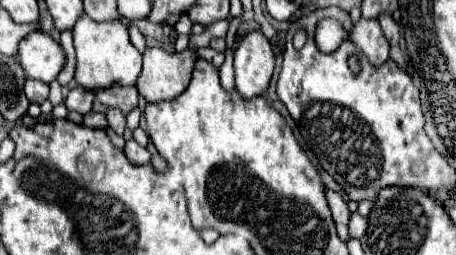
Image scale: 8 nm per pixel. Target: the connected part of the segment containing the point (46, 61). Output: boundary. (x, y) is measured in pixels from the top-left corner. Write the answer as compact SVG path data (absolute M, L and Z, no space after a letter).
M33 31L19 45L19 61L27 77L51 83L65 65L65 51L51 35Z

